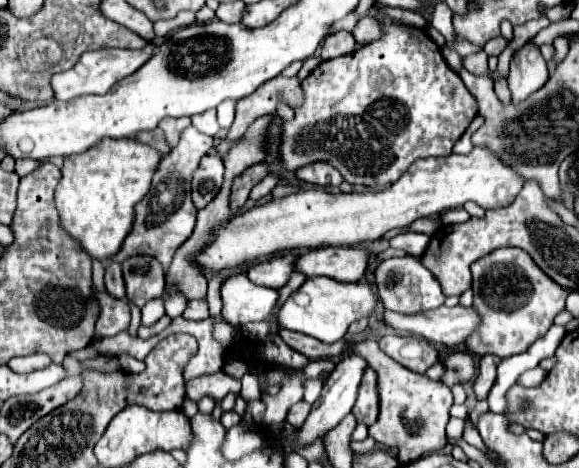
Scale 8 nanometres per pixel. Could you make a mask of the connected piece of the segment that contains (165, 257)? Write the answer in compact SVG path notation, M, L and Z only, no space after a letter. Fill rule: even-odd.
M188 126L182 132L178 146L170 152L170 156L164 156L164 160L160 162L160 168L152 178L150 192L136 206L134 230L130 230L130 234L126 236L126 242L122 244L122 250L118 250L118 254L110 260L124 262L126 258L132 258L134 254L154 256L154 258L158 258L158 262L162 262L162 268L164 268L164 274L166 274L166 270L170 268L174 252L182 246L184 240L188 240L188 236L194 230L198 210L192 204L190 182L192 182L192 172L200 164L200 158L210 148L212 148L212 138L206 136L206 134L200 134L194 126Z

